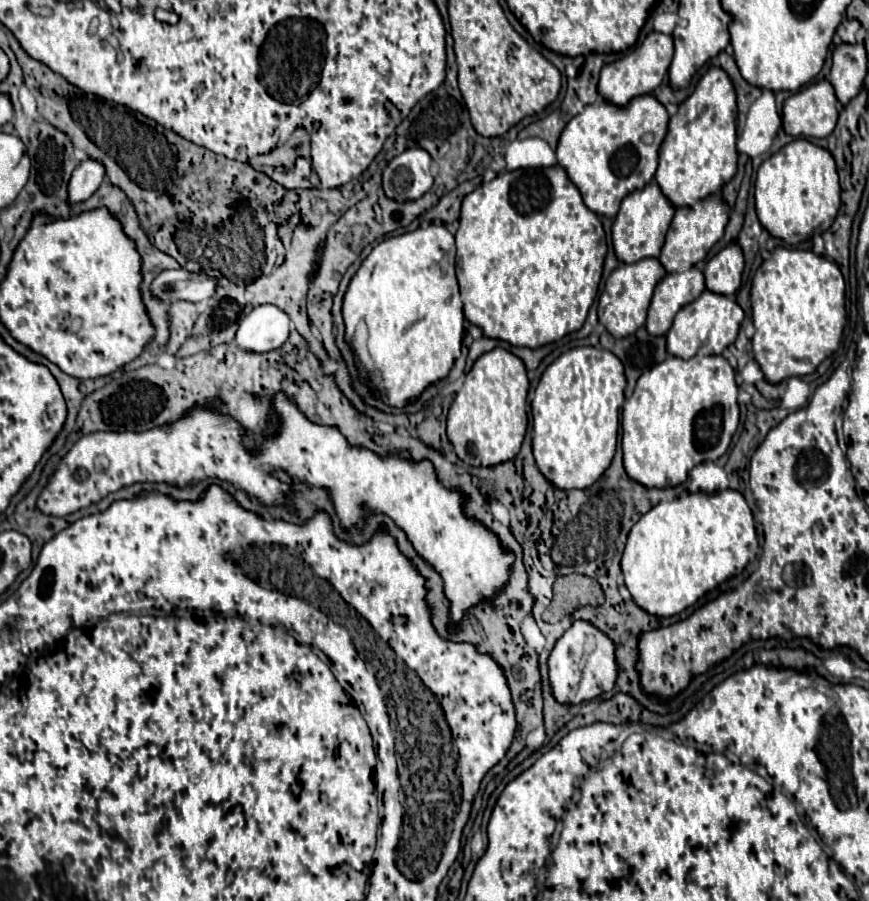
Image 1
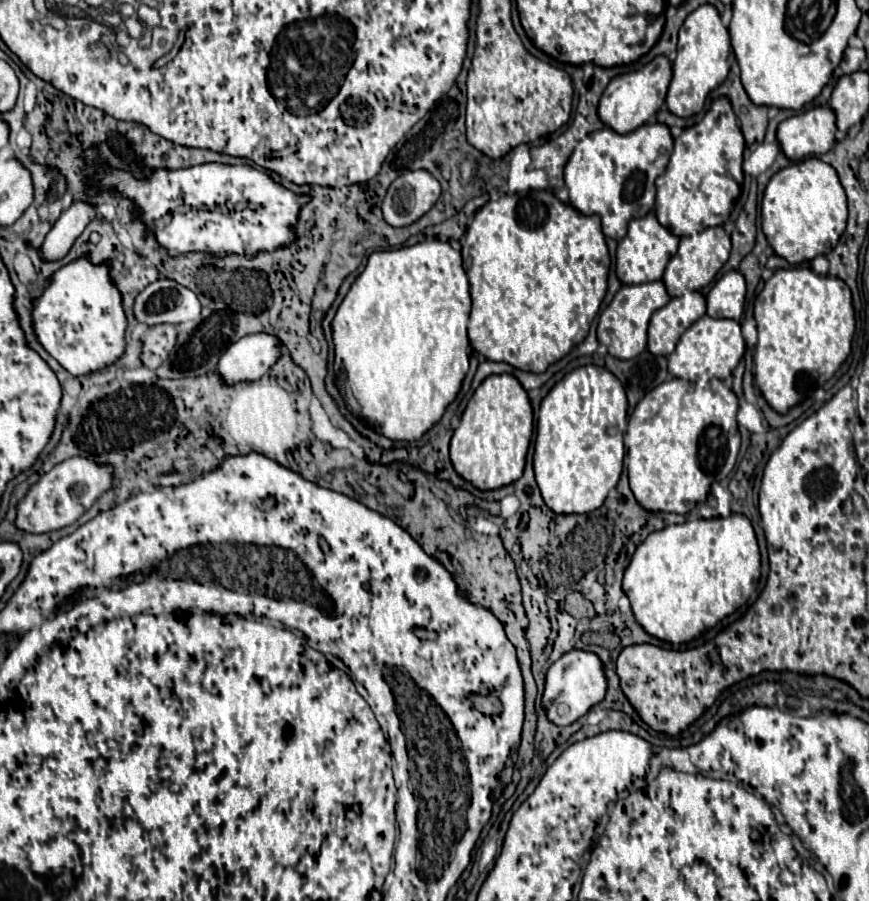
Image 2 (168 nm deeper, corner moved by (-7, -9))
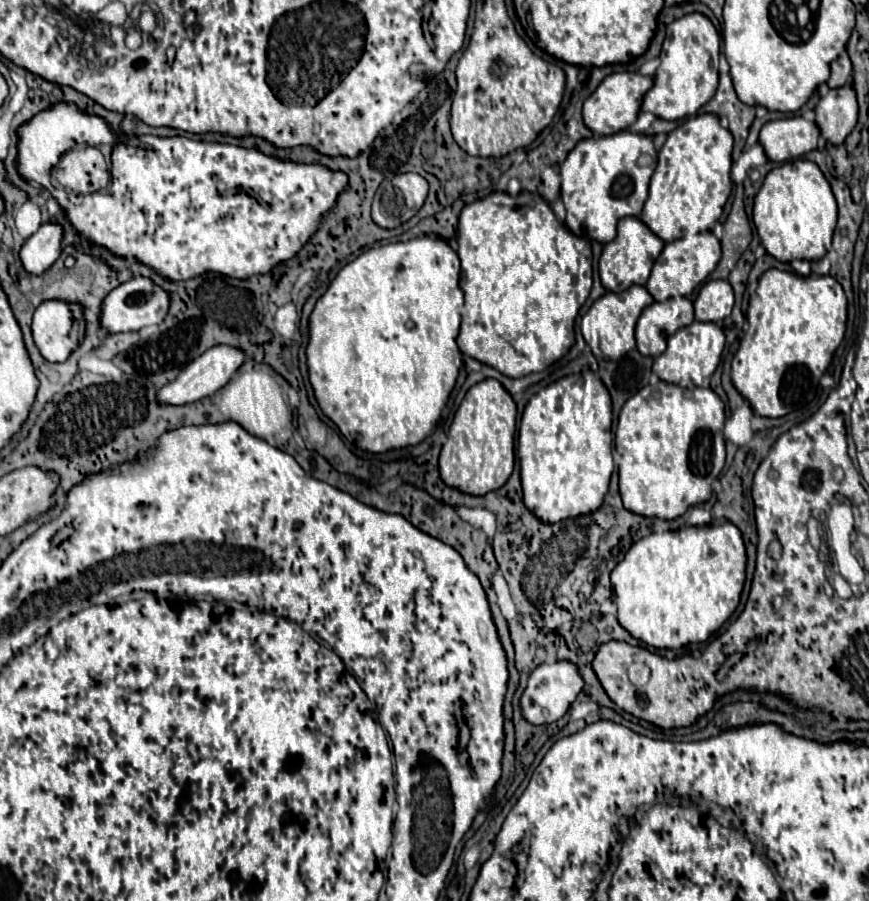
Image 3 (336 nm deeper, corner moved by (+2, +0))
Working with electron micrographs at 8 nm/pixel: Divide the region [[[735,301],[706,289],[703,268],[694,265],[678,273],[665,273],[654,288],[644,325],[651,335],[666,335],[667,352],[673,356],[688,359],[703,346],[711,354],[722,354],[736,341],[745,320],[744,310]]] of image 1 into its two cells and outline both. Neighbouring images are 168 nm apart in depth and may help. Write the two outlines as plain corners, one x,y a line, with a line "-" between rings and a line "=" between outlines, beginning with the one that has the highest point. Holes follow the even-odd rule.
691,266
678,273
665,273
656,284
646,323
651,335
666,335
677,311
696,300
706,290
703,268
=
706,289
696,300
683,306
674,318
674,322
666,333
666,347
669,354
688,359
703,346
711,354
722,354
729,345
735,342
744,323
744,310
734,297
717,294

